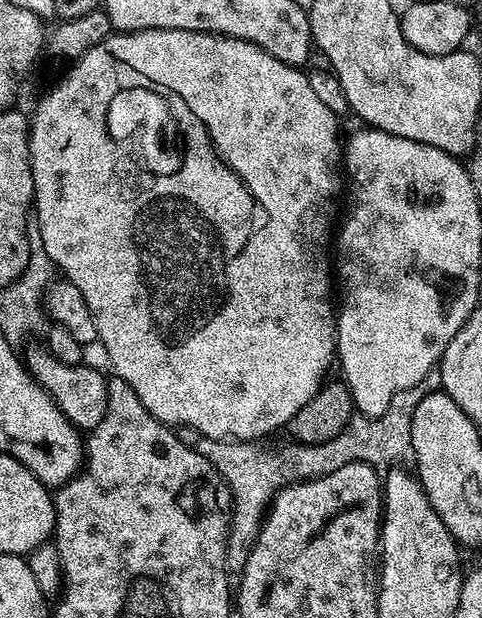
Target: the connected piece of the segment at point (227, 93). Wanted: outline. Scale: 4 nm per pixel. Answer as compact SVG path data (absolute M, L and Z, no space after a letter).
M145 29L139 33L119 33L105 37L92 51L77 58L74 65L58 81L58 86L51 93L46 93L38 101L34 109L34 117L29 118L30 127L30 170L34 180L33 212L38 220L44 248L48 253L53 268L60 271L65 280L71 281L80 295L84 295L84 303L88 303L88 311L92 311L92 319L98 332L97 344L102 345L106 357L110 360L113 372L132 391L136 391L136 399L148 407L148 411L156 419L171 427L187 425L196 427L201 436L212 439L233 439L254 443L257 437L266 437L278 428L289 426L292 415L308 403L327 380L326 372L336 361L336 309L330 306L330 273L332 277L332 234L336 229L334 221L334 200L338 197L338 177L340 181L340 137L338 141L338 117L326 106L326 101L314 90L314 85L302 74L303 70L296 65L289 65L256 47L256 43L244 39L225 37L219 33L201 33L200 31L180 31L179 29Z

